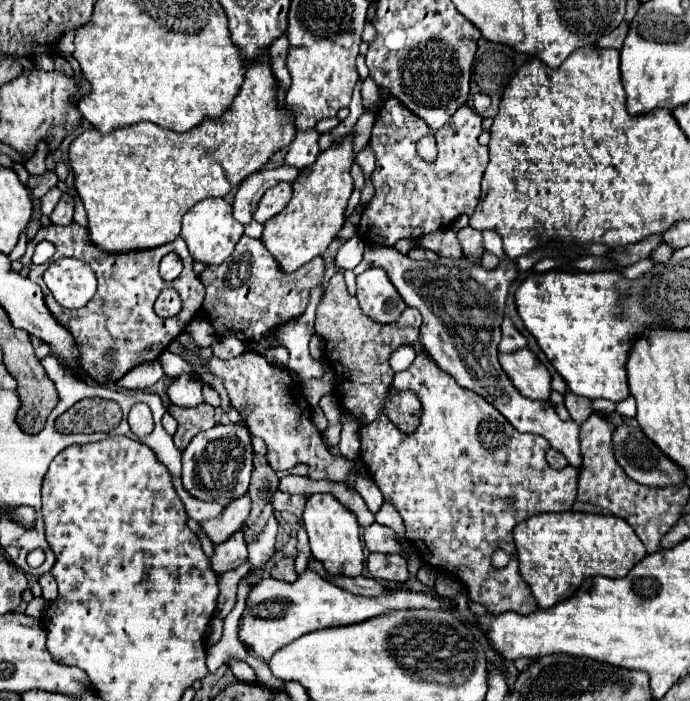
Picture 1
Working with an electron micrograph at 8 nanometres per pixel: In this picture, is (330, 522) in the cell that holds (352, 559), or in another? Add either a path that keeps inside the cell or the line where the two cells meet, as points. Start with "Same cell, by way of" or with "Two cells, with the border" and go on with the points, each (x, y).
Same cell, by way of (343, 539)

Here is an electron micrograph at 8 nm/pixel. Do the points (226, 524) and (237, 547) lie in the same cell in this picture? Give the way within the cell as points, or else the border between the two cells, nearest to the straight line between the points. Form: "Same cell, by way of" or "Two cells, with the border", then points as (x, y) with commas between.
Two cells, with the border (215, 545), (222, 544), (225, 540), (228, 540), (235, 532), (238, 532), (239, 530), (241, 530), (241, 528), (245, 527)

